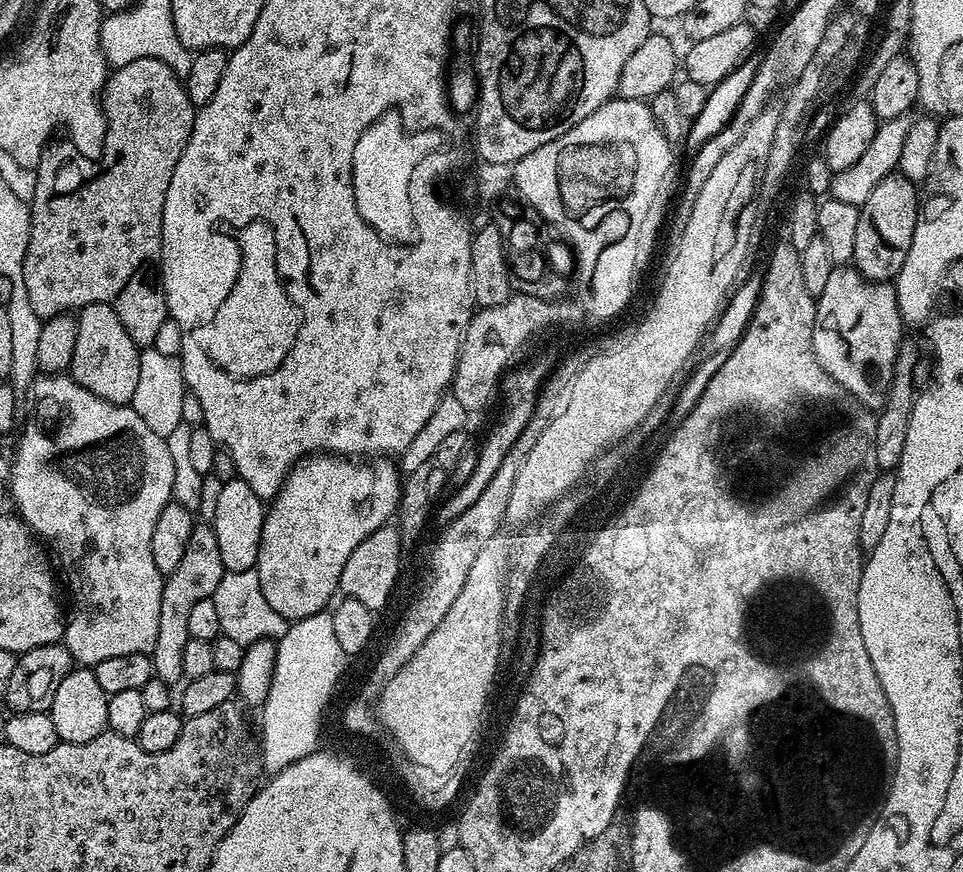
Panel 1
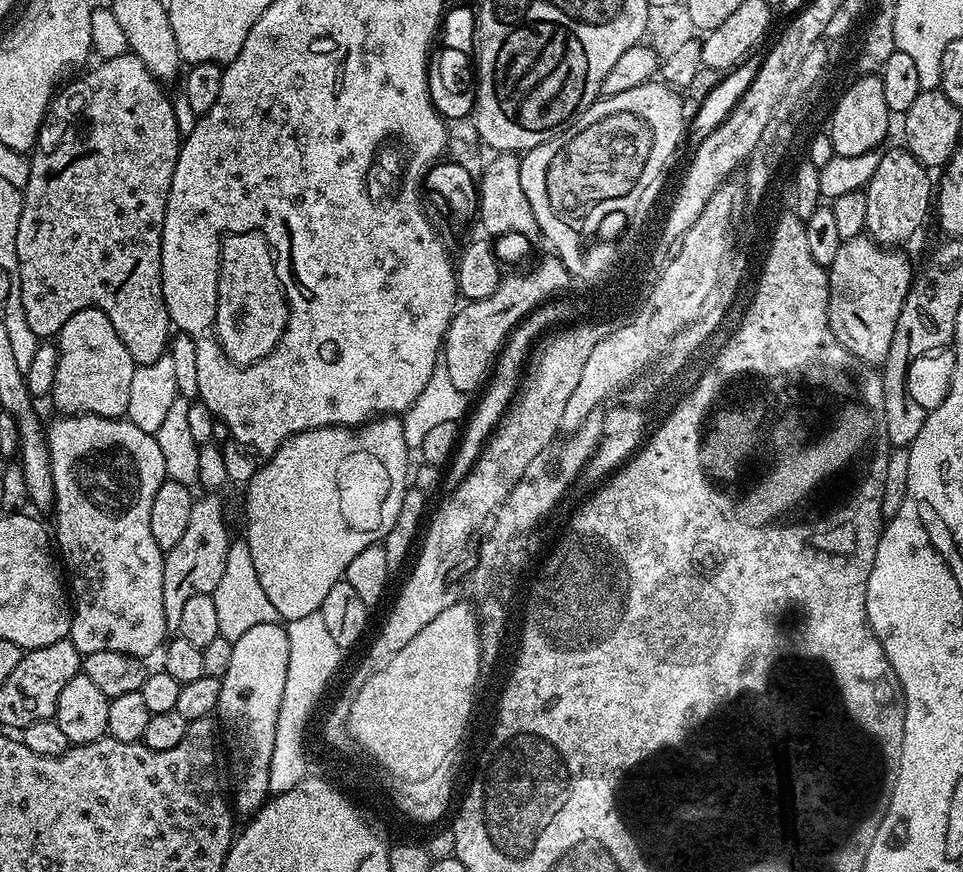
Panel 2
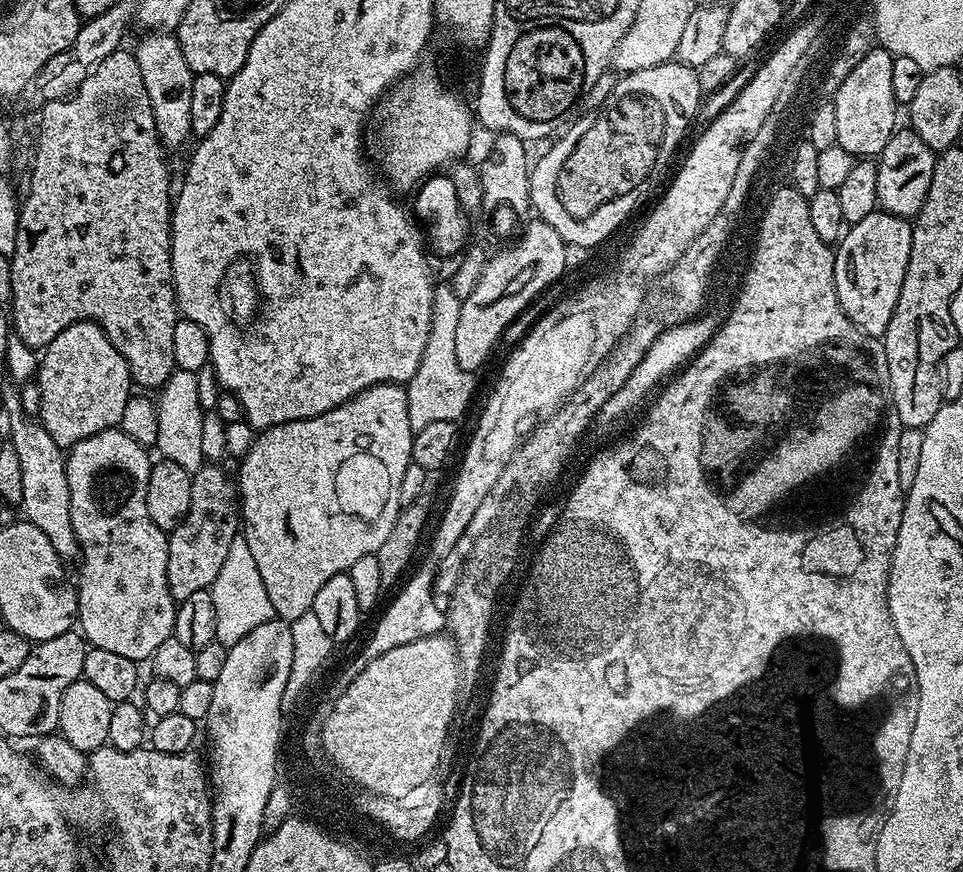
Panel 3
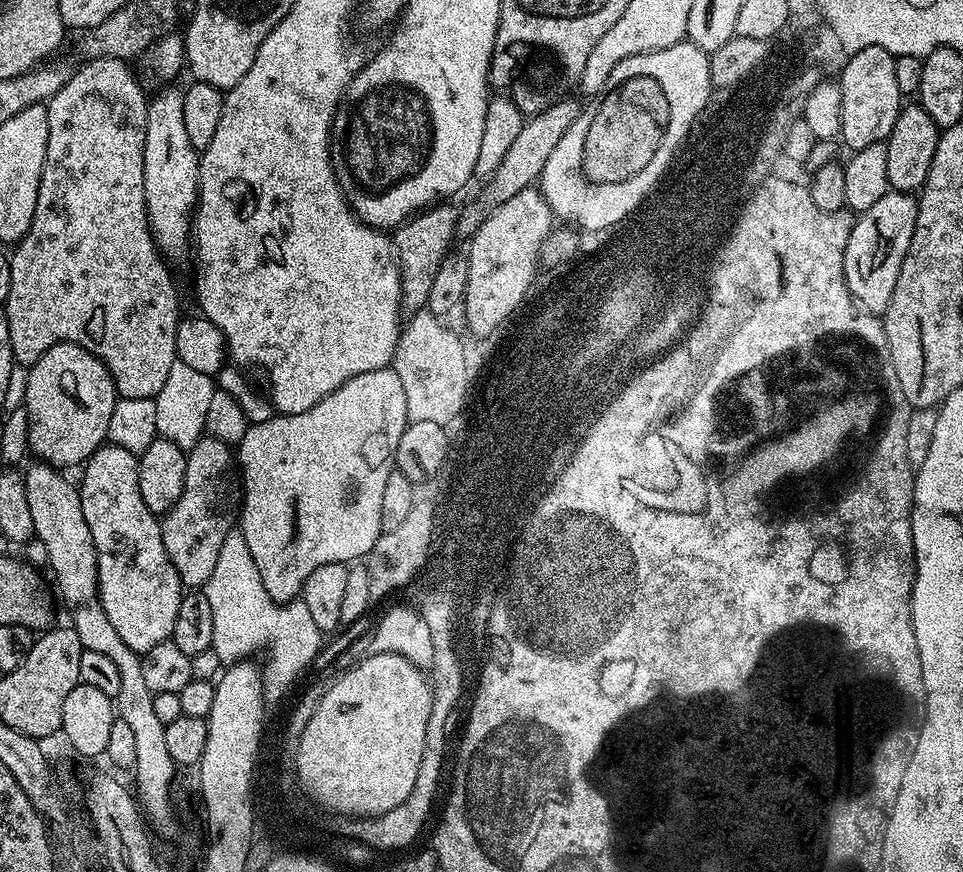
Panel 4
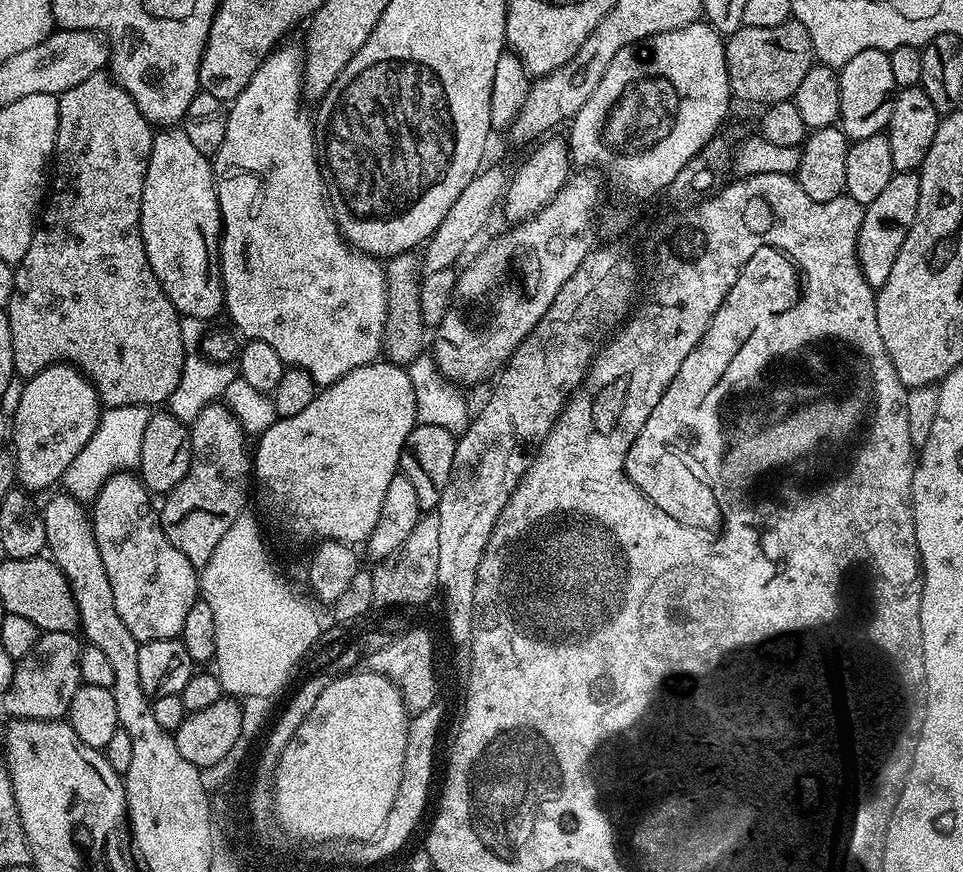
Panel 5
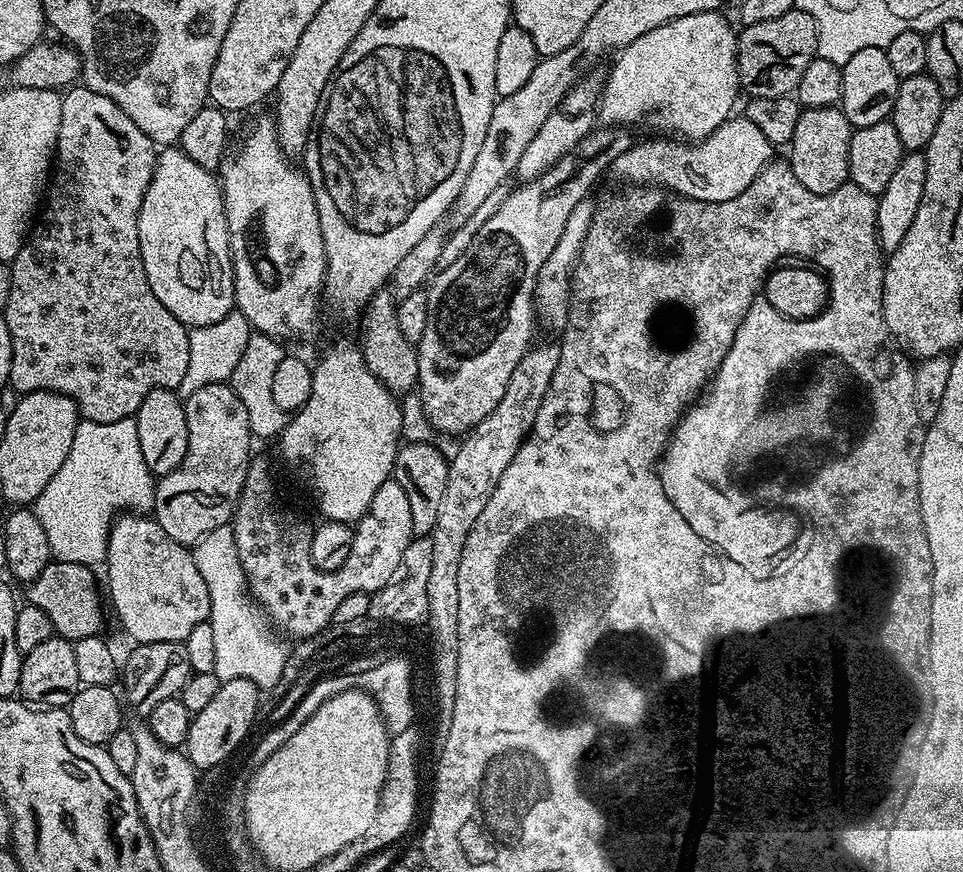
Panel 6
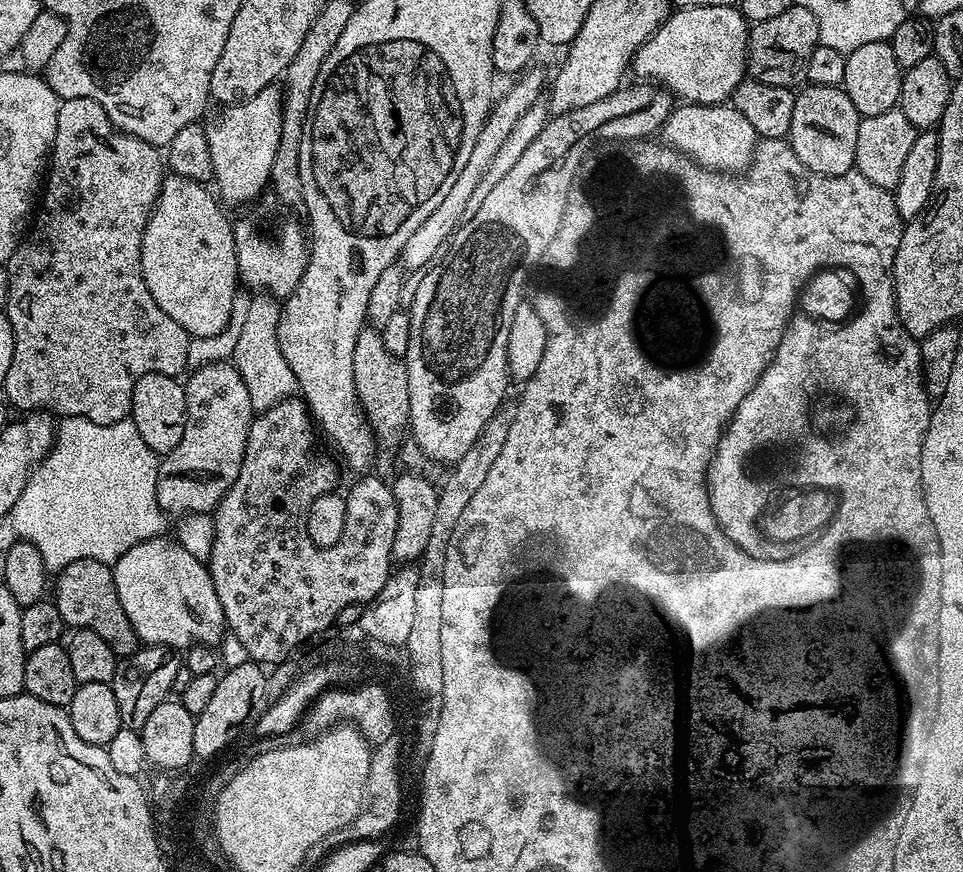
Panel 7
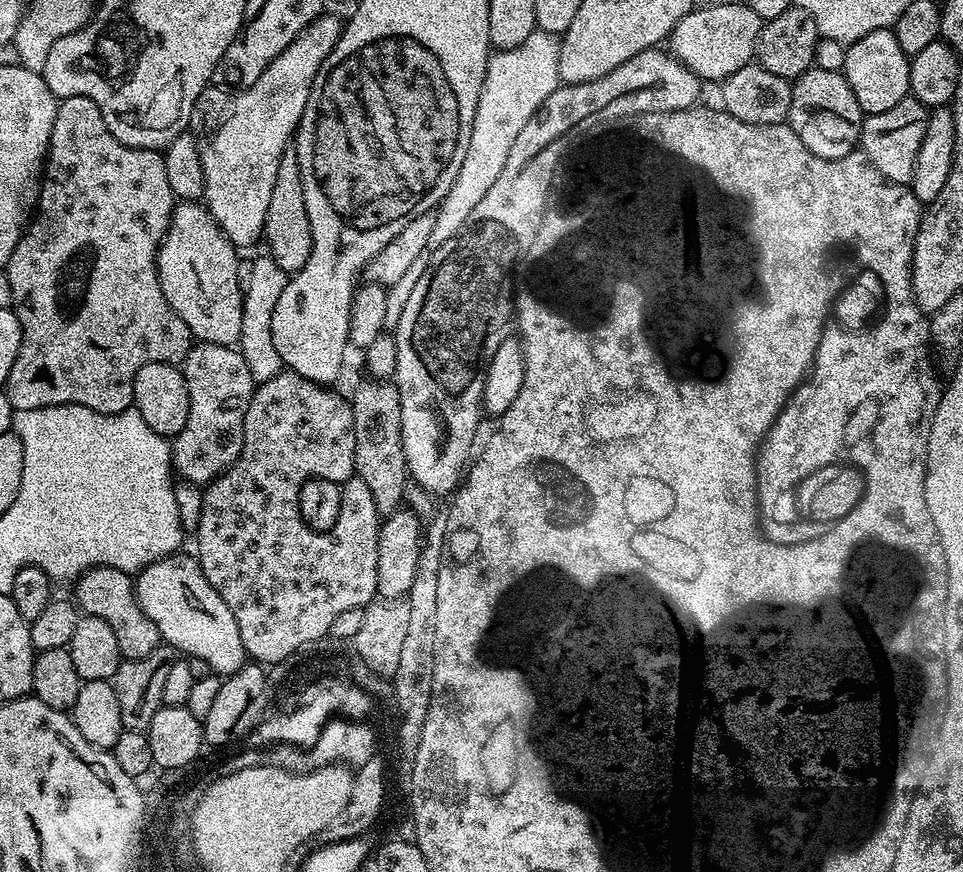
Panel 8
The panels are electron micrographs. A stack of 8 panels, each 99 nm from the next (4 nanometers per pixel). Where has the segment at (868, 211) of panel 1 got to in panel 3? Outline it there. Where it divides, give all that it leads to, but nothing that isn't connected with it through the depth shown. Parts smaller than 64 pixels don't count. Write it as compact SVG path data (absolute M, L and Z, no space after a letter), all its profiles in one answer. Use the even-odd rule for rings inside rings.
M904 126L893 132L890 142L881 150L876 160L878 170L878 198L877 205L883 211L915 218L922 210L922 202L926 202L926 194L930 190L930 178L934 178L934 166L937 153L933 152L911 127Z

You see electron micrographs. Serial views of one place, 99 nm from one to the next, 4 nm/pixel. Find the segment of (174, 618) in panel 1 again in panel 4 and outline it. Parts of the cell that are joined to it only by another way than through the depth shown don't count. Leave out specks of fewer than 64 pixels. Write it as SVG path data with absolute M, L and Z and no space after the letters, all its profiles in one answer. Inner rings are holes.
M205 435L193 448L187 450L186 455L188 461L182 498L178 498L178 502L169 512L163 513L160 533L166 546L166 554L170 562L174 562L174 570L178 570L181 585L188 590L200 590L210 574L214 574L214 565L218 562L218 553L222 551L222 542L226 542L226 534L234 530L242 504L239 499L228 500L232 496L232 472L234 476L234 452L228 442Z

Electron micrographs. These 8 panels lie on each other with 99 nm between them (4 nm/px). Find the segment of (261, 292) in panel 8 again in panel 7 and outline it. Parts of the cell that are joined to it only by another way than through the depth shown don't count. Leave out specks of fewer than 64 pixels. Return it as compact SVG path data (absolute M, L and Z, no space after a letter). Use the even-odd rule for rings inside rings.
M267 294L253 295L247 319L242 324L241 337L235 347L232 362L246 384L253 411L256 412L272 408L280 400L289 399L296 390L289 363L276 343L276 323L279 320L280 306L273 297Z

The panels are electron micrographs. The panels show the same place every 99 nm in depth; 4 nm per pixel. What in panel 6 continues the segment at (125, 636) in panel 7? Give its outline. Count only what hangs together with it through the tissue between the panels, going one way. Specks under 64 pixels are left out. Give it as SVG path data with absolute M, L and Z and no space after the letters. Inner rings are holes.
M53 559L27 585L27 603L38 606L50 618L52 631L64 640L73 642L82 638L90 638L101 631L104 624L104 608L100 605L100 596L96 593L96 576L87 564L75 564L74 562L62 562Z

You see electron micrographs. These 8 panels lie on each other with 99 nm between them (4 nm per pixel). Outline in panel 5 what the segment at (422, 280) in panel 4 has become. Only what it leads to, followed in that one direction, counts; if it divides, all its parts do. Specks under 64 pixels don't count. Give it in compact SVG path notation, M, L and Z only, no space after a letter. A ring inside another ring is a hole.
M415 251L400 252L387 257L384 264L386 282L386 322L384 323L384 342L382 356L385 361L396 366L408 366L425 349L426 326L420 317L420 282L422 279L422 260Z

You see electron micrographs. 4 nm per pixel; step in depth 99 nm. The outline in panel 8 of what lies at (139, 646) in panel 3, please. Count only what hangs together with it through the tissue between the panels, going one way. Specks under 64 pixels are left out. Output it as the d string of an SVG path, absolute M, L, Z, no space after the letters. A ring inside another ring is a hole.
M173 554L158 562L146 565L140 569L134 580L136 600L142 610L160 631L160 639L169 648L175 648L177 653L185 657L202 658L208 663L213 673L221 677L232 676L246 663L246 653L242 644L242 634L238 634L238 624L234 622L234 614L230 614L230 606L222 602L222 594L210 586L206 574L202 574L202 566L195 555Z

